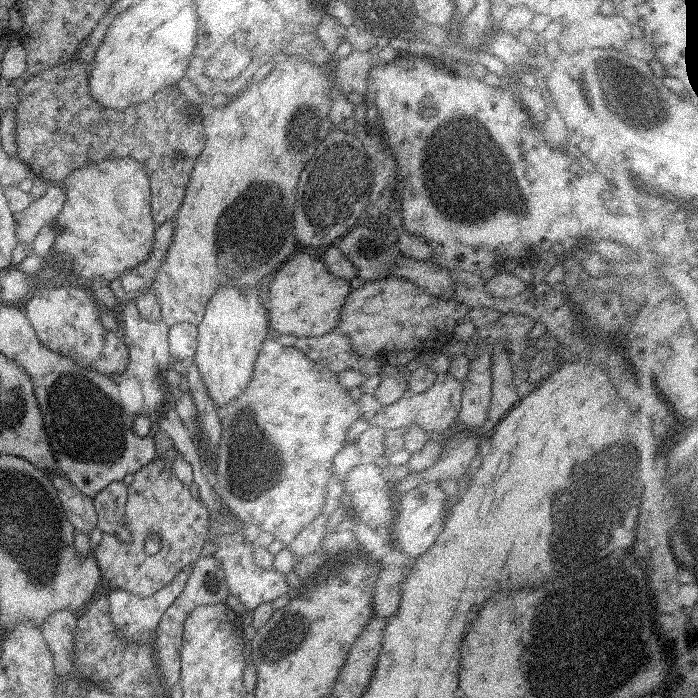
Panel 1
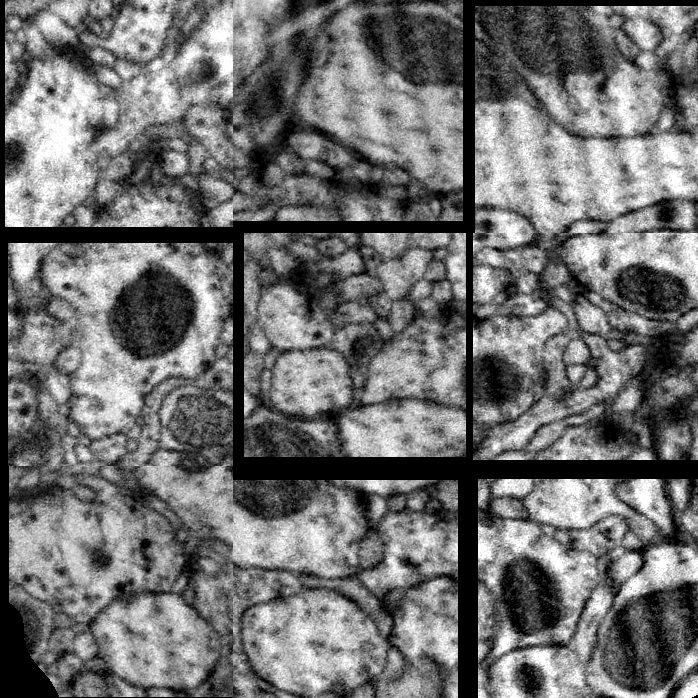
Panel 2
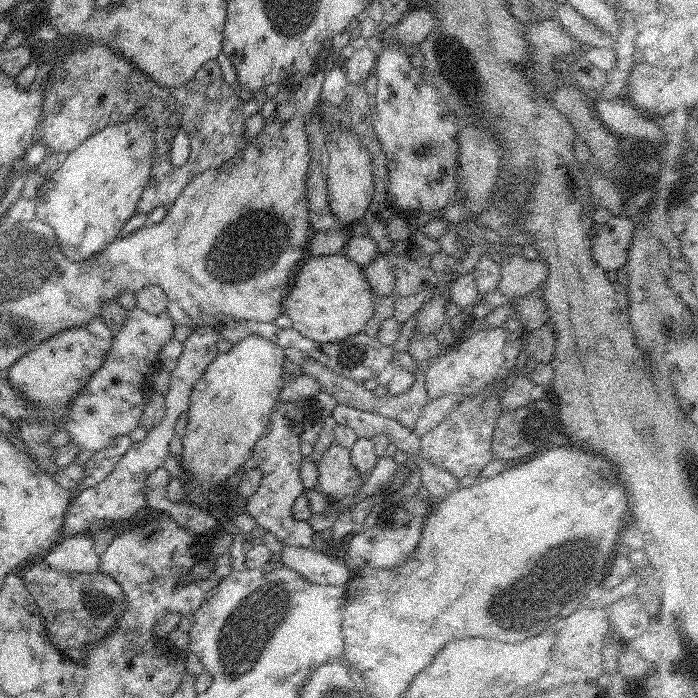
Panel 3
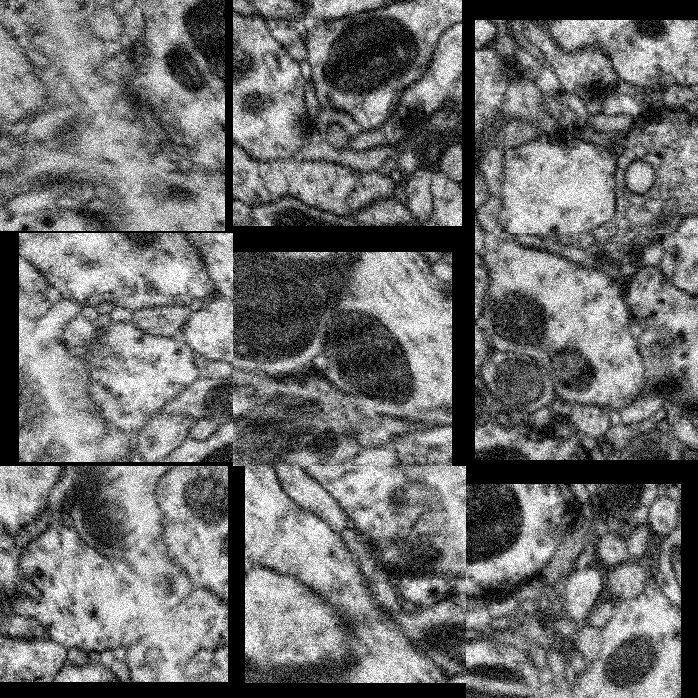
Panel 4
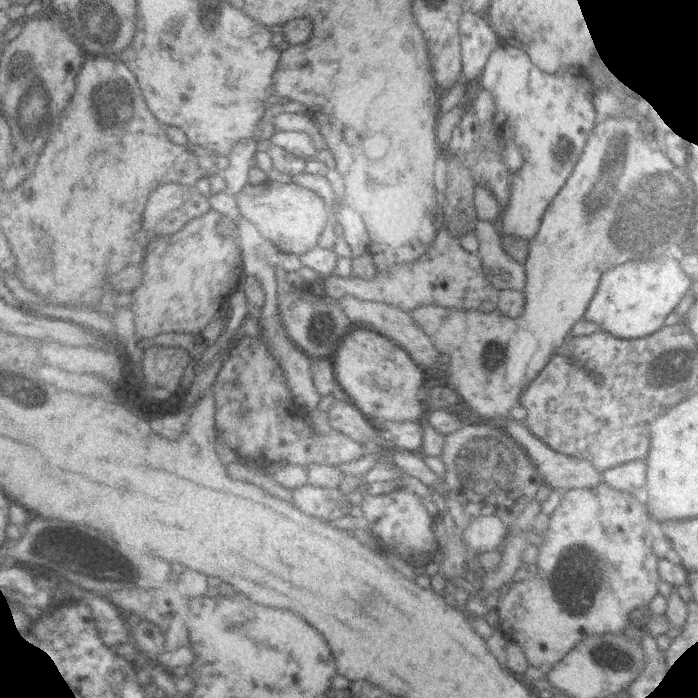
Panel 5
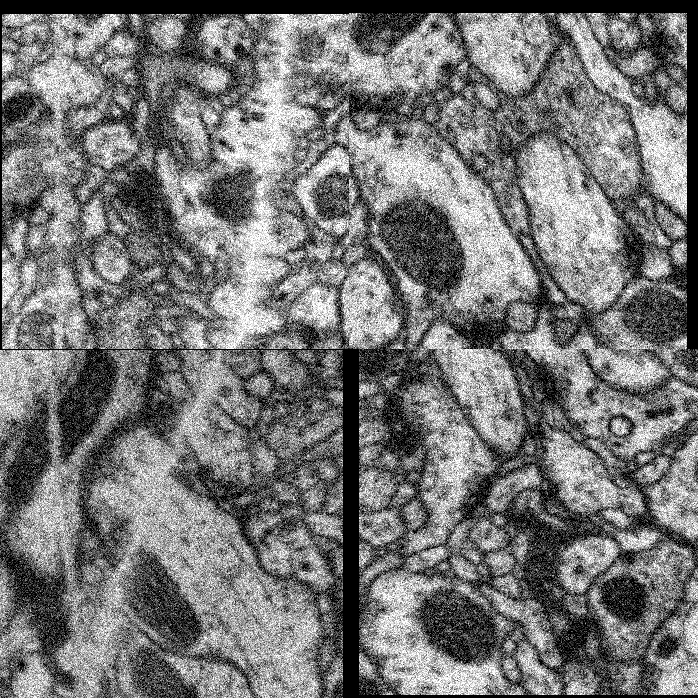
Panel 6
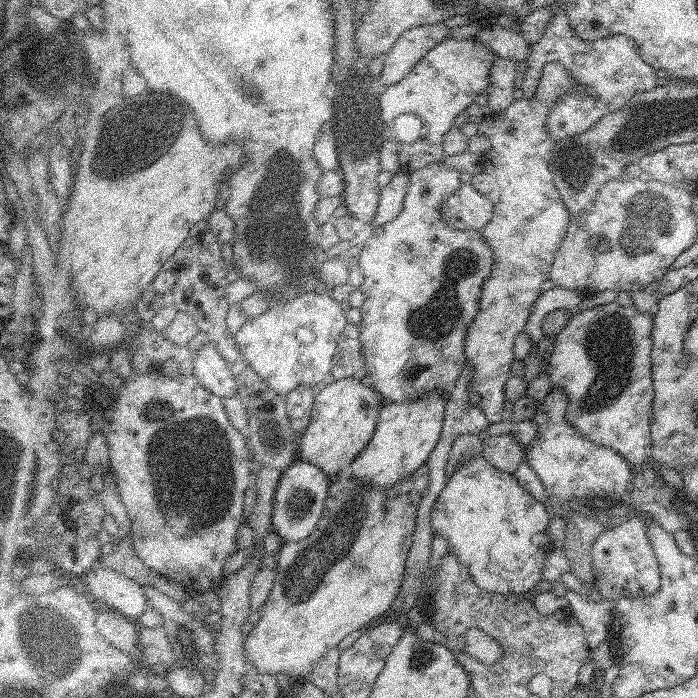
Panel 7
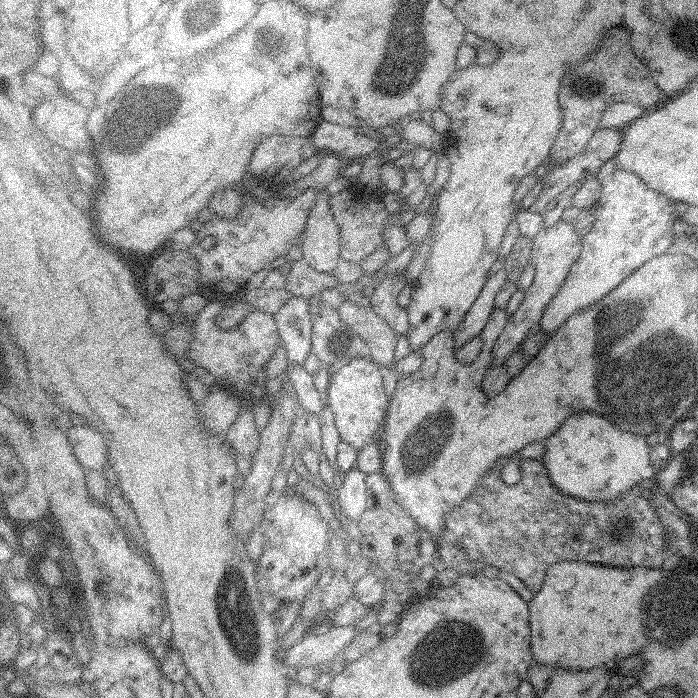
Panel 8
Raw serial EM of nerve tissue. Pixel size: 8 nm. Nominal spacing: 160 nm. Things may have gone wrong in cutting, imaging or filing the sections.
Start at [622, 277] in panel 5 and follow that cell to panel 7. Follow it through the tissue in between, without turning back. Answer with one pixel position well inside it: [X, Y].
[498, 532]

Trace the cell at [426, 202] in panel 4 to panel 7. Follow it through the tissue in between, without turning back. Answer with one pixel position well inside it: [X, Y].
[526, 228]

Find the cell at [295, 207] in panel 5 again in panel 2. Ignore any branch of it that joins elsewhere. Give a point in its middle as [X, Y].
[483, 281]

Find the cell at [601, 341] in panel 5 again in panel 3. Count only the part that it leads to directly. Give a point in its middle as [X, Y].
[96, 89]

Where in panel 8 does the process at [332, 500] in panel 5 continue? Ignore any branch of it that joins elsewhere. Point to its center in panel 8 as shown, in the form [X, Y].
[244, 437]

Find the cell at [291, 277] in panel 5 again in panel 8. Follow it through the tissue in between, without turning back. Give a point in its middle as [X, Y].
[334, 343]

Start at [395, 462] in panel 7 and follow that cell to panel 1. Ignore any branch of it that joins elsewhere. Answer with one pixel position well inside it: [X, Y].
[226, 346]

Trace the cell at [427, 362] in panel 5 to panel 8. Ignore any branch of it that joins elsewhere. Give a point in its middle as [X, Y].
[382, 342]

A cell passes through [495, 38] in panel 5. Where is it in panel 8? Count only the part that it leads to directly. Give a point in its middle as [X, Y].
[601, 148]

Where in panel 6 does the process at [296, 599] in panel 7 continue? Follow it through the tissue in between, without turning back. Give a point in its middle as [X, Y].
[453, 251]

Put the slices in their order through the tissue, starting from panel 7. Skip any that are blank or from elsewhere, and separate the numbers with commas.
7, 4, 1, 2, 6, 3, 8, 5

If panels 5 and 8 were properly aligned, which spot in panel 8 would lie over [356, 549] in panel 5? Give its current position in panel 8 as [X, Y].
[248, 535]

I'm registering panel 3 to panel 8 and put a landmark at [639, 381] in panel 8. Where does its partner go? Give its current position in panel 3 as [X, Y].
[22, 272]

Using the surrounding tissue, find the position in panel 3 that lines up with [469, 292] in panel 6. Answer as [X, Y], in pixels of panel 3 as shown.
[207, 285]

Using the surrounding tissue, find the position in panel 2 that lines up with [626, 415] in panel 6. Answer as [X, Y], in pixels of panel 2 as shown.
[542, 580]

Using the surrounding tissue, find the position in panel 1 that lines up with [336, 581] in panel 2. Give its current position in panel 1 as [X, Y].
[141, 268]

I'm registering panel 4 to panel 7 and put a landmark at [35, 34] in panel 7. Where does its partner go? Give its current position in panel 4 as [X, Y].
[254, 452]

